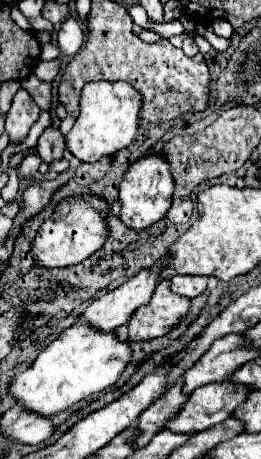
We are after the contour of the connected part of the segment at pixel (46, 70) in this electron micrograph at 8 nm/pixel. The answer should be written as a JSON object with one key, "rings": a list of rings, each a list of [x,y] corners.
{"rings":[[[58,60],[38,62],[34,69],[34,74],[43,81],[54,80],[60,71],[60,62]]]}

